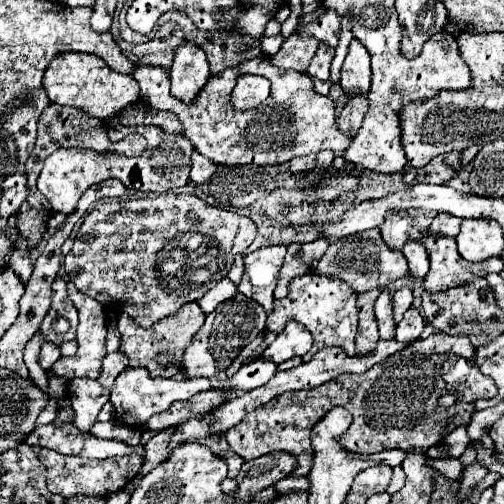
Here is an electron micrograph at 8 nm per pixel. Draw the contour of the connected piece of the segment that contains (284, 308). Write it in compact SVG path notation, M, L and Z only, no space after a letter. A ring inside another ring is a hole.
M304 274L292 278L288 286L288 296L282 300L274 300L272 314L268 314L266 328L274 334L280 334L290 320L298 320L308 328L308 332L314 338L314 346L308 354L302 356L302 362L310 362L310 358L326 348L326 346L336 346L342 348L348 356L356 354L354 338L356 338L356 292L346 284L340 282L338 278L324 276L324 274Z

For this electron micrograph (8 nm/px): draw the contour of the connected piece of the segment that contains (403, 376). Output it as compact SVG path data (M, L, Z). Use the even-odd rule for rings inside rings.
M436 332L428 338L412 342L408 348L392 354L388 360L372 366L364 374L344 374L312 390L280 394L272 402L252 410L248 418L226 432L230 450L234 450L246 462L278 450L288 452L298 460L298 466L292 474L306 476L312 468L312 426L320 422L320 418L324 418L330 408L344 406L354 416L352 426L344 438L340 438L340 446L346 450L366 456L392 448L400 448L404 452L426 452L430 446L442 442L458 426L470 424L475 400L496 396L496 384L492 378L480 374L480 370L471 370L468 380L460 386L464 400L456 402L448 410L436 406L440 394L448 392L440 370L450 354L460 354L474 362L476 348L466 336L448 336L444 332Z

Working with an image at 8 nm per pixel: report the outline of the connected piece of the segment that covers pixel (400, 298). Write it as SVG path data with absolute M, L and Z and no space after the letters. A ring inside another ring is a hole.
M402 288L394 294L392 298L392 306L394 306L394 324L400 324L400 318L404 316L404 312L412 306L412 290L410 288Z

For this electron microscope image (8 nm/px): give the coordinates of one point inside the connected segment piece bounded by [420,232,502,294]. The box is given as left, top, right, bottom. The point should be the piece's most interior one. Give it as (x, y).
(447, 270)

